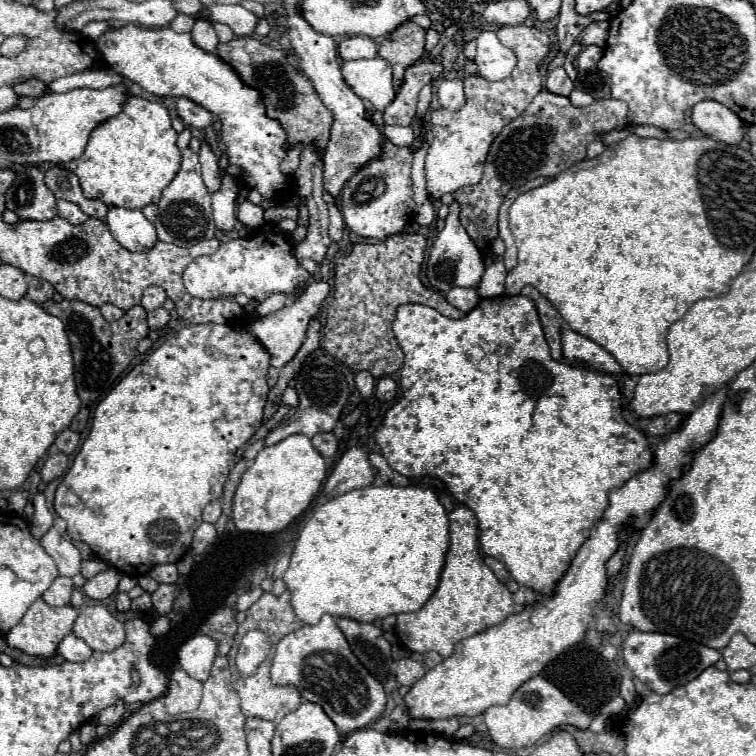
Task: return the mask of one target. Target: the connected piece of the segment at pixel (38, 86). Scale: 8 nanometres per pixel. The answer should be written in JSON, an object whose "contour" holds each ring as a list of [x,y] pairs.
{"contour":[[[28,80],[22,84],[14,86],[18,96],[28,96],[28,98],[40,98],[46,92],[46,84],[42,80]]]}

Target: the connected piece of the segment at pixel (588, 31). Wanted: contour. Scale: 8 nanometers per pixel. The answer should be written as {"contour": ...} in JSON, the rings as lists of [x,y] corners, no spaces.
{"contour":[[[592,22],[580,32],[576,42],[580,42],[582,46],[590,46],[590,44],[606,46],[606,38],[608,38],[608,22]]]}

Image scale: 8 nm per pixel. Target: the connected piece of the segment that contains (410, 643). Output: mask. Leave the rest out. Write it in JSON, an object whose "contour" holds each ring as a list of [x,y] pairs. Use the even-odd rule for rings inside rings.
{"contour":[[[458,504],[450,514],[450,548],[446,552],[446,564],[440,574],[440,584],[430,600],[412,614],[400,614],[396,622],[396,636],[412,652],[438,652],[448,658],[454,646],[490,626],[500,624],[510,614],[522,612],[522,606],[514,604],[512,592],[492,574],[484,564],[478,546],[478,520],[470,508]]]}

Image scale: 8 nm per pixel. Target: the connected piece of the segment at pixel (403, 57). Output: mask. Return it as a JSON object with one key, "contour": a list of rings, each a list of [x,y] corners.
{"contour":[[[404,22],[400,28],[396,28],[396,32],[388,34],[384,38],[384,42],[380,44],[378,56],[392,64],[392,68],[394,68],[394,88],[396,90],[402,84],[406,68],[422,58],[424,36],[426,36],[424,28],[420,28],[414,22]]]}

